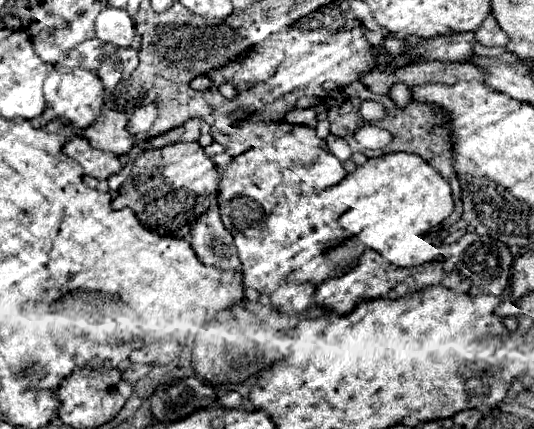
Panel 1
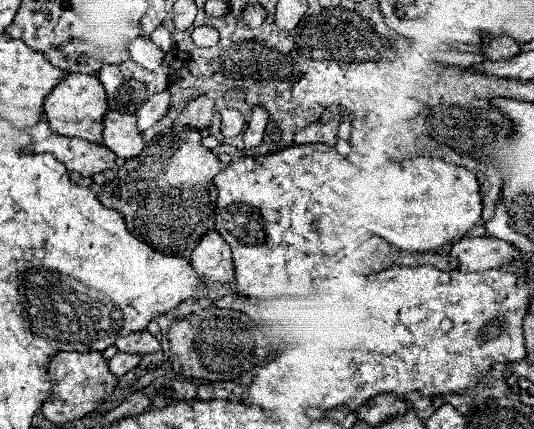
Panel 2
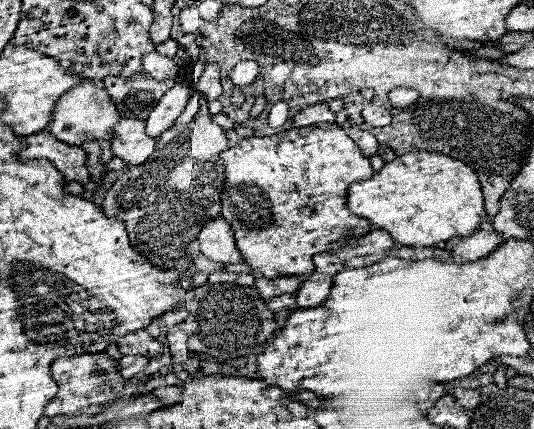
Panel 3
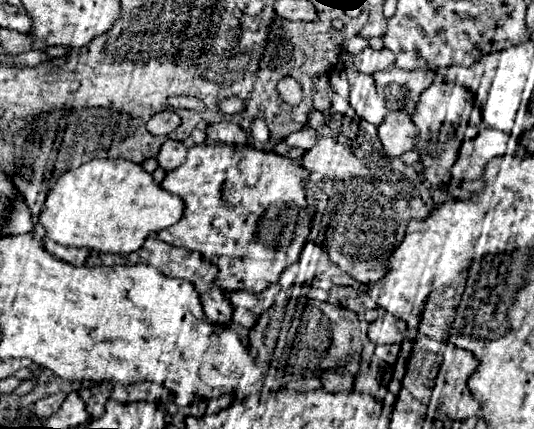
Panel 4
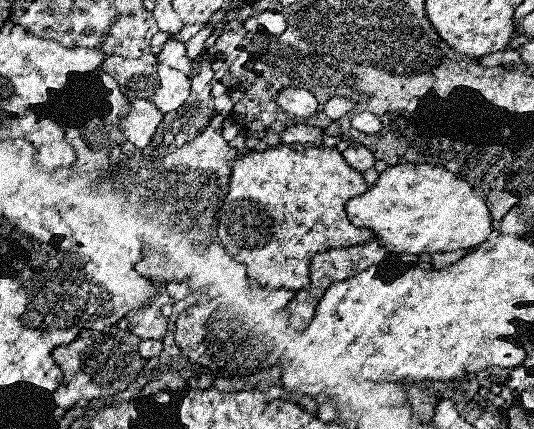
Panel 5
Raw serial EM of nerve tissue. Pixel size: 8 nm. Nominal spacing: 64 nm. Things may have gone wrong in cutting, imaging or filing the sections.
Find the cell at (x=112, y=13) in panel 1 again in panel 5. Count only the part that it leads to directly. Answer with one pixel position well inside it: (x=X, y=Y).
(x=173, y=54)

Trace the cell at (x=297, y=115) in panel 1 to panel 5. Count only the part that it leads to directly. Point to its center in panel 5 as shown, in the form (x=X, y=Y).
(x=298, y=133)

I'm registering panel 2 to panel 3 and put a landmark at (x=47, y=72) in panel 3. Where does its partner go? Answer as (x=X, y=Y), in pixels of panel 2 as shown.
(x=45, y=65)

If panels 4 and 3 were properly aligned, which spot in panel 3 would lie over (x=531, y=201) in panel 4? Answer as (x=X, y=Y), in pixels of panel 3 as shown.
(x=3, y=202)

